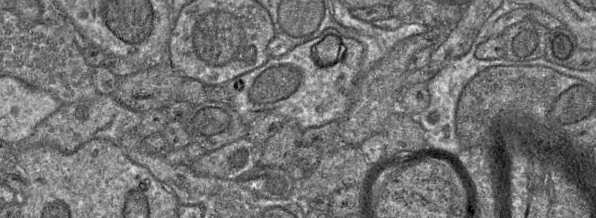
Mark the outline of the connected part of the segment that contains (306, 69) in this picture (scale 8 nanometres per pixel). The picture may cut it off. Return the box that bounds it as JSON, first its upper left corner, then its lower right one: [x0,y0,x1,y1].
[224,28,364,131]

